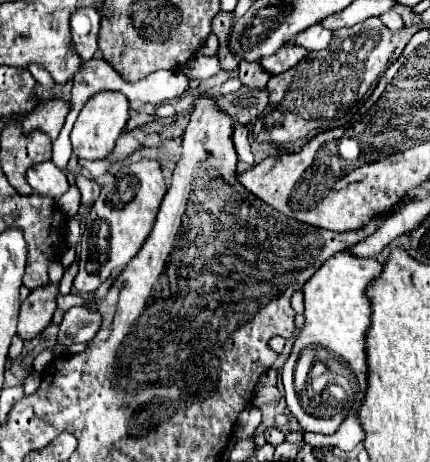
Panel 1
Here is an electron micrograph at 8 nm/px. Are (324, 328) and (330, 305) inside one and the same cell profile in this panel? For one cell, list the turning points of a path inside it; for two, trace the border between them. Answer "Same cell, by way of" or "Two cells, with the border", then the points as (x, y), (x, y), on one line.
Same cell, by way of (331, 317)

